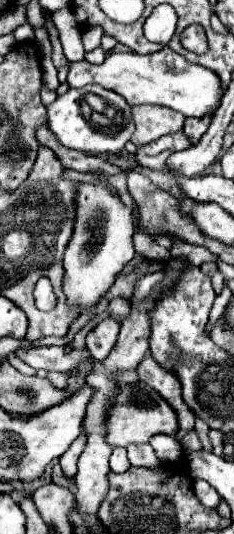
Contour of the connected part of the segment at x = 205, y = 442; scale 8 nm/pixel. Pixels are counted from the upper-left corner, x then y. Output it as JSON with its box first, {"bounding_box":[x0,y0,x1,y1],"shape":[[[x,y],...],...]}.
{"bounding_box":[194,416,212,452],"shape":[[[195,416],[194,429],[197,431],[199,435],[202,444],[202,449],[204,449],[207,452],[212,452],[212,445],[208,437],[209,427],[207,426],[207,424],[205,424],[205,422],[203,422],[203,420],[197,418],[197,416]]]}

